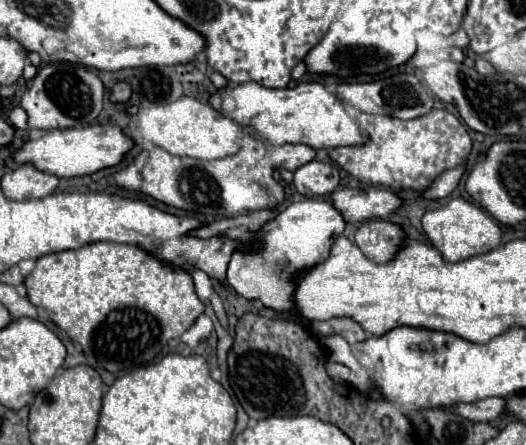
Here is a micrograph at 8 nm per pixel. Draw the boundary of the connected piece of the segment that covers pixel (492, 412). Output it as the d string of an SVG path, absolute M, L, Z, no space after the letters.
M492 396L486 400L478 400L474 404L458 404L456 412L474 422L492 422L506 412L506 398Z

